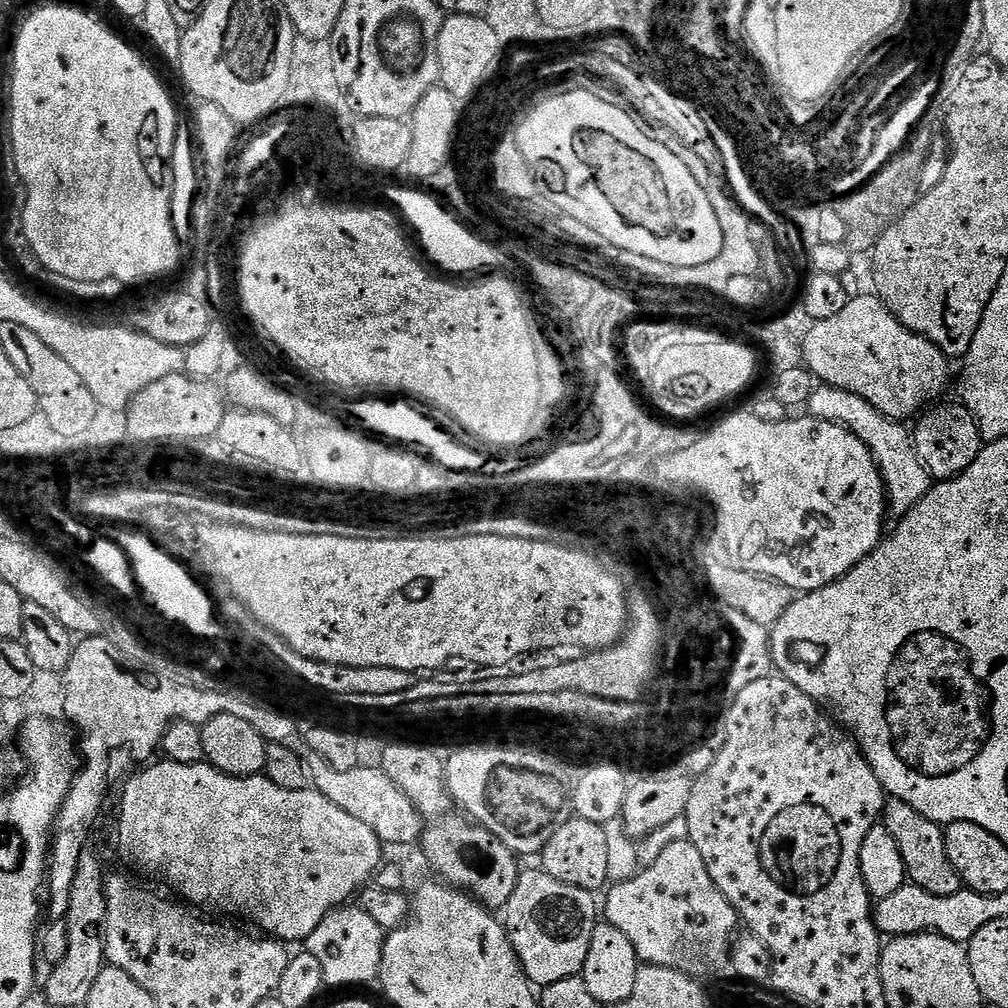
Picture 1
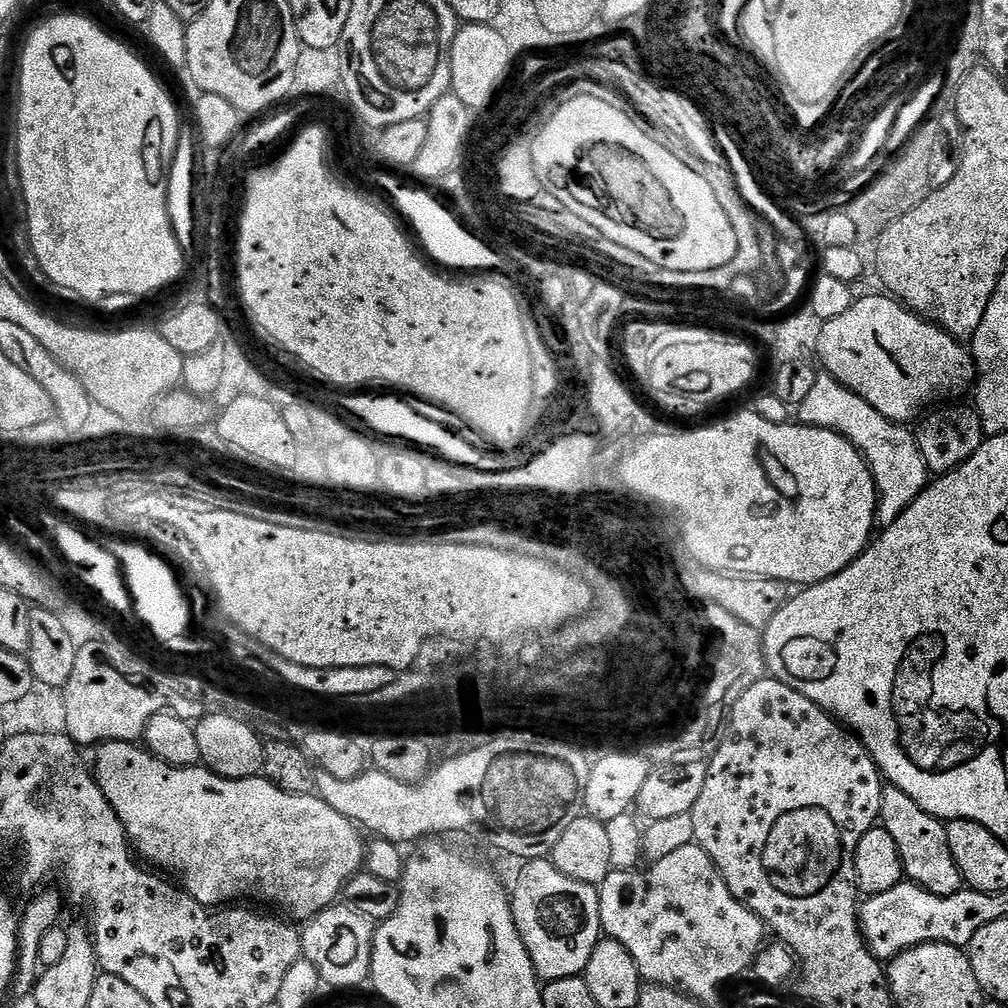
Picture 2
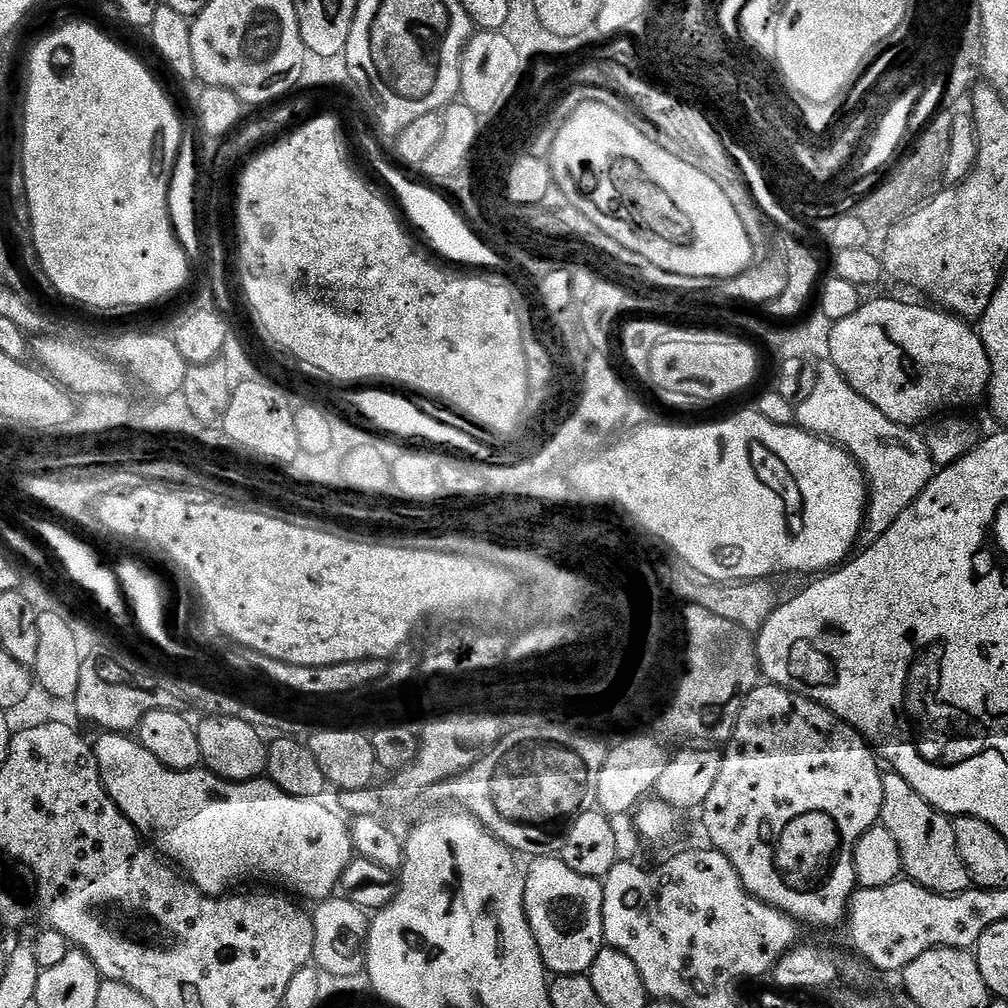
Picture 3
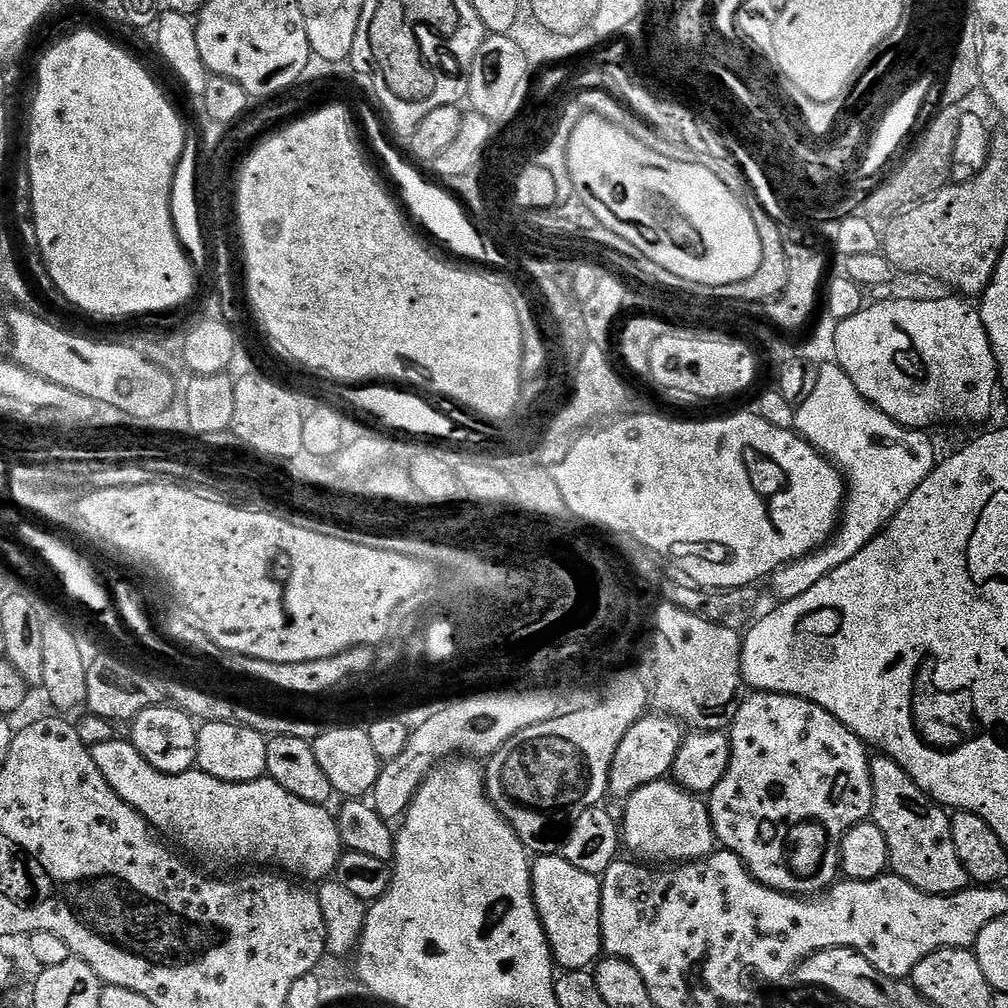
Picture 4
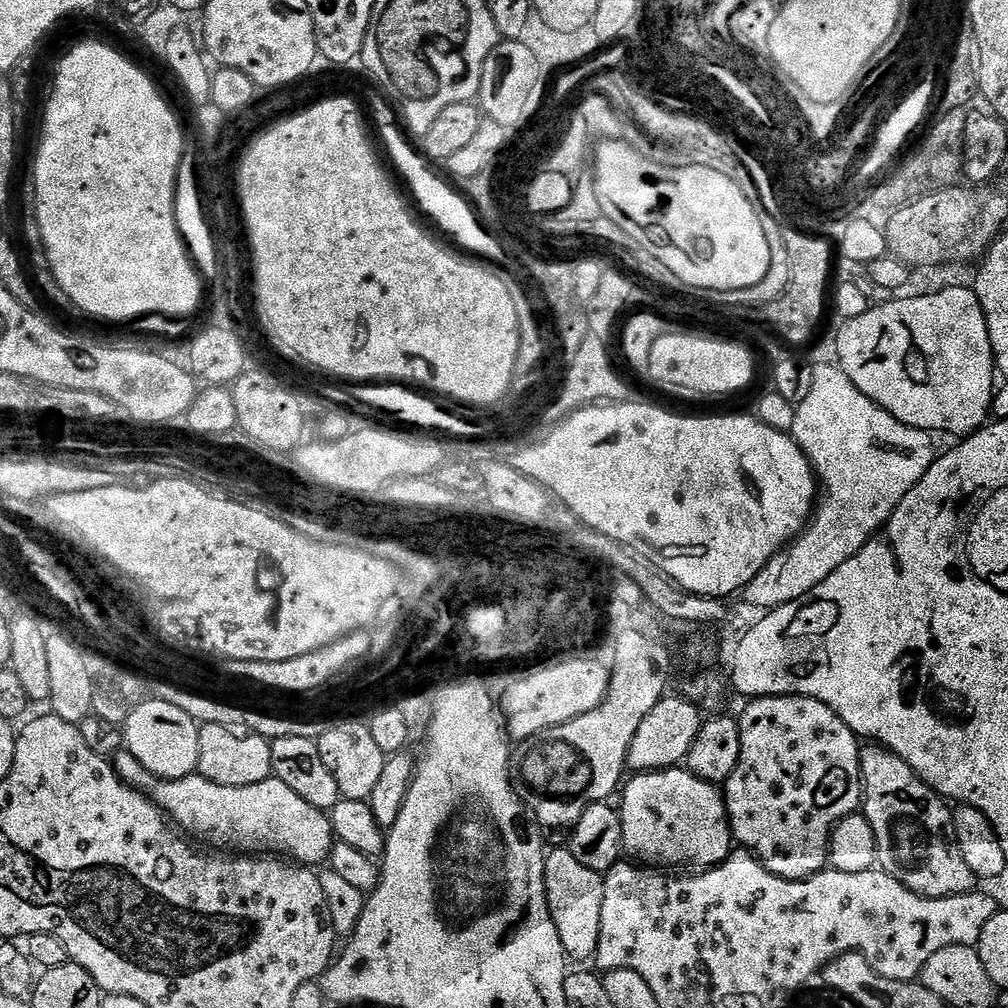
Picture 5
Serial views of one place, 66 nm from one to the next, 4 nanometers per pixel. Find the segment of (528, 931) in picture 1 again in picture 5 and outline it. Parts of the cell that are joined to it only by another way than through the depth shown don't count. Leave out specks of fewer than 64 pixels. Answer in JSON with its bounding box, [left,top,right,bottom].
[544,846,604,960]

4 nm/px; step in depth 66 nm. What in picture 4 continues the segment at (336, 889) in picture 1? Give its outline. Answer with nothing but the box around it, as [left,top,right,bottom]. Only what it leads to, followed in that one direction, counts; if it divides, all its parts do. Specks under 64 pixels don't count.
[91,739,342,882]

